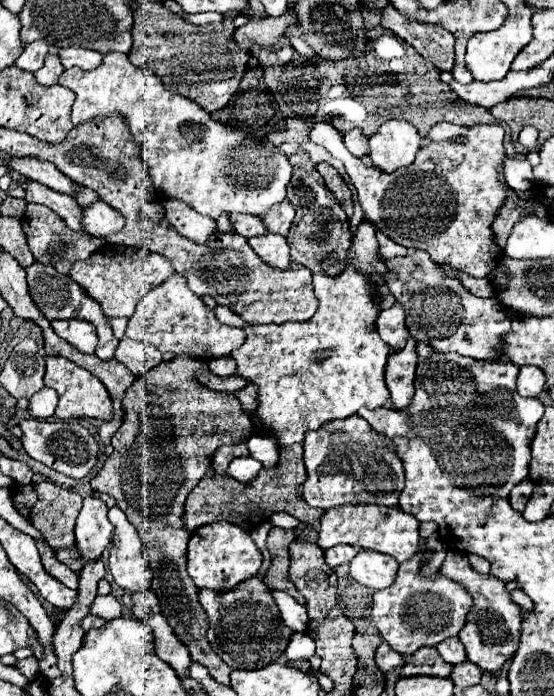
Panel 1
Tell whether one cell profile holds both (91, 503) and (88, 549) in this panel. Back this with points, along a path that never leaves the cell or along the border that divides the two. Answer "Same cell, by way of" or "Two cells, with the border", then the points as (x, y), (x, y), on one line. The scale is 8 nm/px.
Same cell, by way of (82, 542)

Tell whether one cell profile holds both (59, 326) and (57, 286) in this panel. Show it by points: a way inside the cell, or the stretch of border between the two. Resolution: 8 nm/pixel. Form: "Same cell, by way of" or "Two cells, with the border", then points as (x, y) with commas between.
Two cells, with the border (51, 322), (54, 320), (74, 319), (85, 320), (86, 322), (92, 323), (95, 326), (98, 335), (98, 345), (95, 354)

